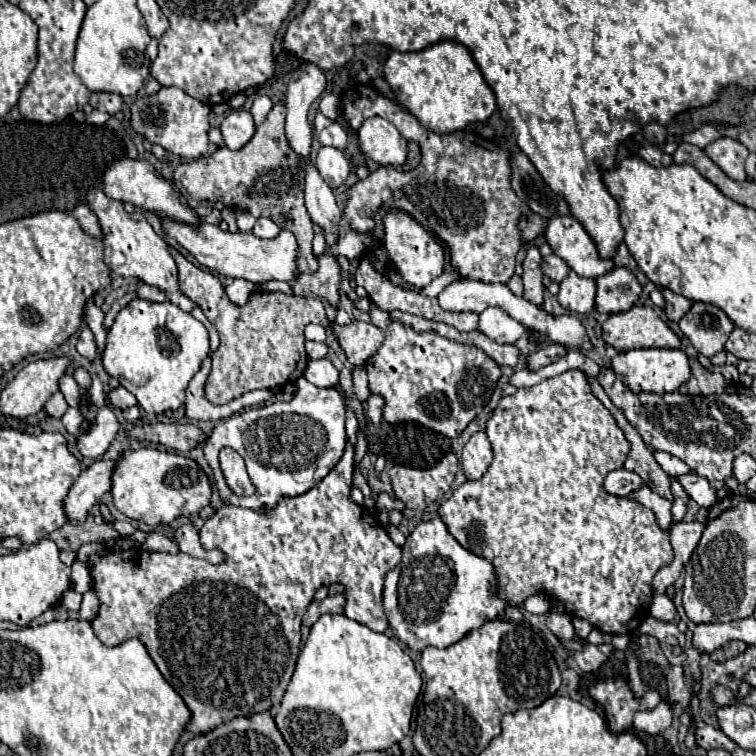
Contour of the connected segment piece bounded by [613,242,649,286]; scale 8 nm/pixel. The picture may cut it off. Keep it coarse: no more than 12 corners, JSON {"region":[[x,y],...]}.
{"region":[[625,242],[619,244],[613,262],[619,268],[627,268],[635,274],[641,286],[649,280],[635,264]]}

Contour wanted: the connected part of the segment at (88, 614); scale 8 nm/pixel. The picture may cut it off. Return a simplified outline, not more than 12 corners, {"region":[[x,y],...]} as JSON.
{"region":[[95,592],[83,594],[79,616],[95,620],[99,612],[99,600]]}

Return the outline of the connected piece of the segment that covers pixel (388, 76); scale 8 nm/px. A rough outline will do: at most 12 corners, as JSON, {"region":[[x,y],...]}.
{"region":[[393,50],[383,76],[425,128],[453,134],[497,108],[471,52]]}

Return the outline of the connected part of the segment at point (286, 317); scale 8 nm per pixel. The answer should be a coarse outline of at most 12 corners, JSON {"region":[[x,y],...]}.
{"region":[[173,246],[179,286],[217,328],[211,404],[281,388],[307,366],[319,298],[255,292],[229,302]]}

